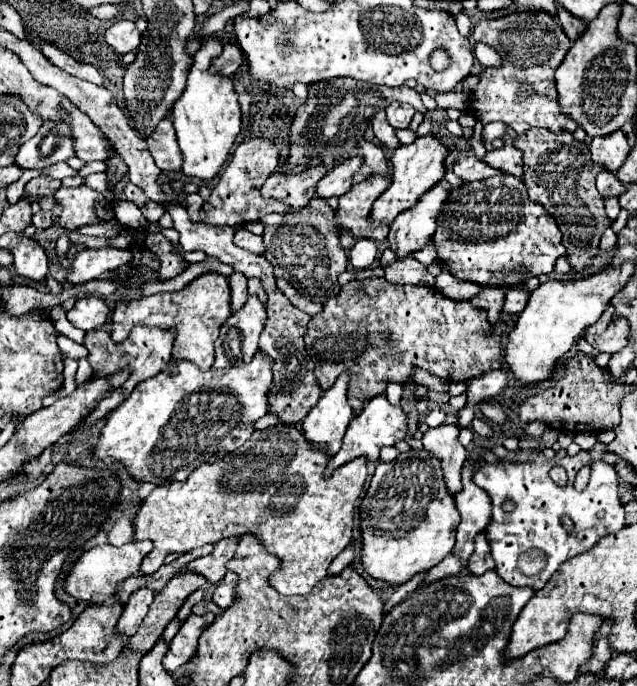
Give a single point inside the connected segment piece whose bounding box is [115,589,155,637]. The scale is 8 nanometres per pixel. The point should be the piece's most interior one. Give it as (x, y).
(136, 609)

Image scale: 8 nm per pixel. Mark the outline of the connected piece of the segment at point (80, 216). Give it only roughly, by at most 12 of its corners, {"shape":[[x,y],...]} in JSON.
{"shape":[[87,185],[61,187],[55,199],[59,223],[79,229],[97,223],[93,201],[101,195]]}

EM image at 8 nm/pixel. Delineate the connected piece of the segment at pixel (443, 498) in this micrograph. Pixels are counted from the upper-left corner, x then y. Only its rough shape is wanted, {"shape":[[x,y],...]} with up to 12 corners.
{"shape":[[379,463],[359,505],[361,565],[403,585],[455,545],[439,463]]}

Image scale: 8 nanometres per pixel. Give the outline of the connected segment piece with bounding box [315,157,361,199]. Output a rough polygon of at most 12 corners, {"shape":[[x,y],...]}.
{"shape":[[347,159],[317,183],[319,199],[341,197],[351,189],[351,177],[361,159]]}

